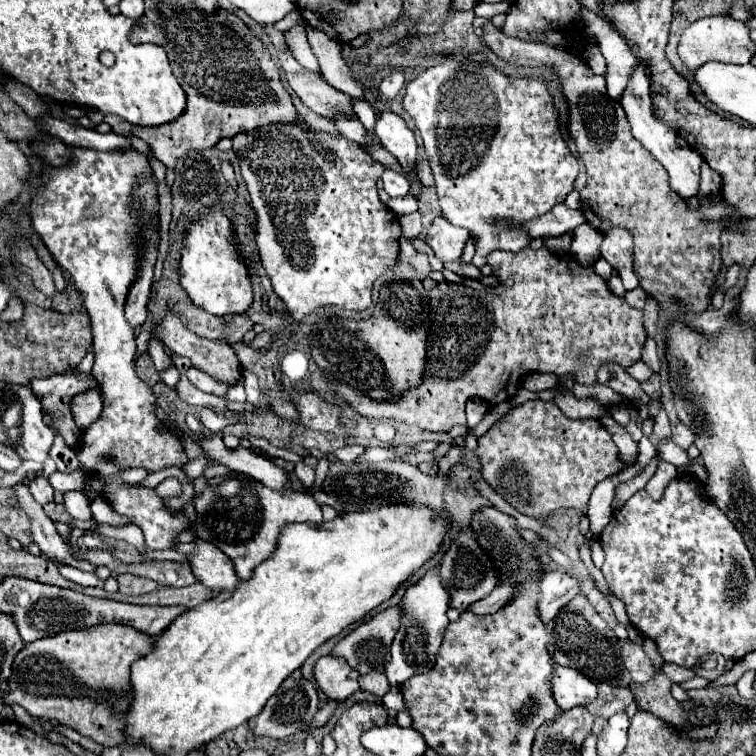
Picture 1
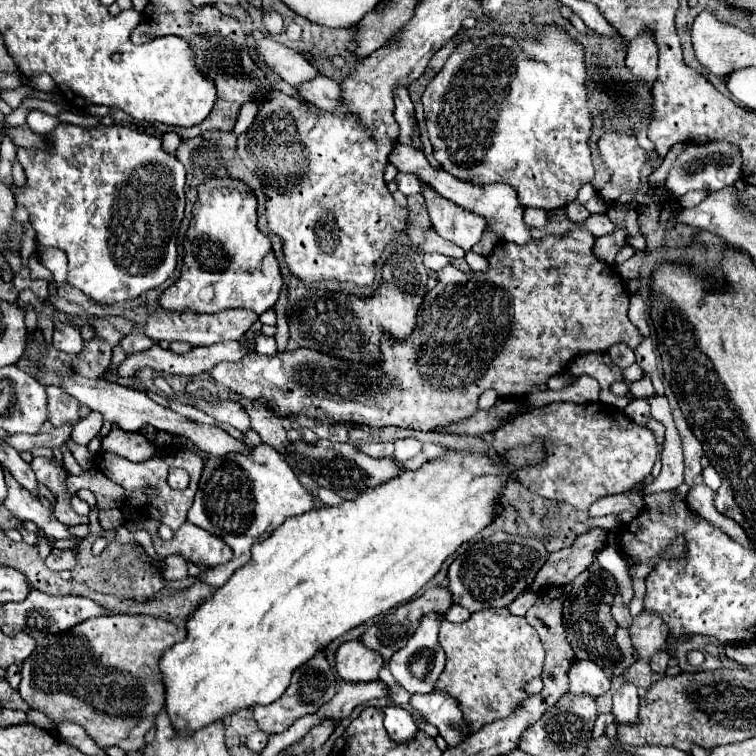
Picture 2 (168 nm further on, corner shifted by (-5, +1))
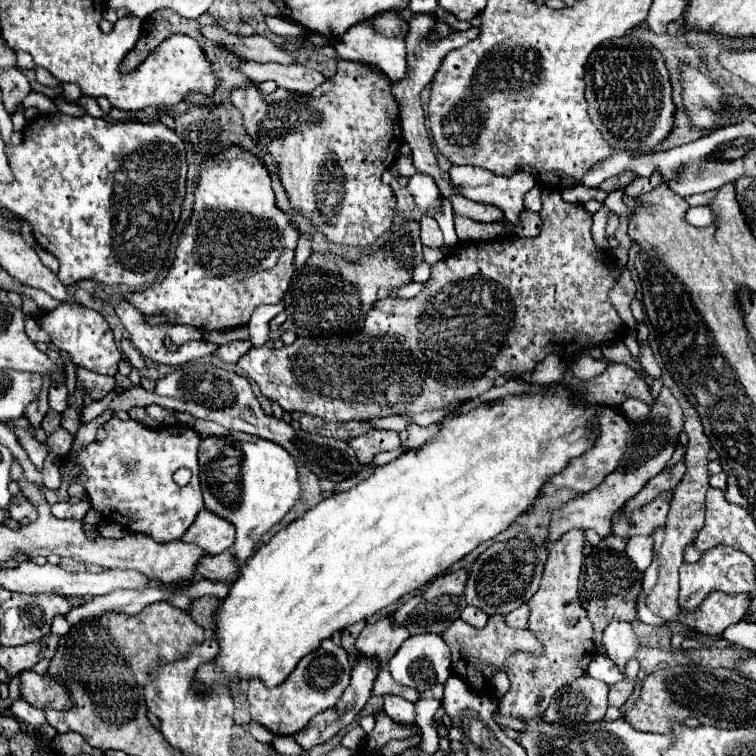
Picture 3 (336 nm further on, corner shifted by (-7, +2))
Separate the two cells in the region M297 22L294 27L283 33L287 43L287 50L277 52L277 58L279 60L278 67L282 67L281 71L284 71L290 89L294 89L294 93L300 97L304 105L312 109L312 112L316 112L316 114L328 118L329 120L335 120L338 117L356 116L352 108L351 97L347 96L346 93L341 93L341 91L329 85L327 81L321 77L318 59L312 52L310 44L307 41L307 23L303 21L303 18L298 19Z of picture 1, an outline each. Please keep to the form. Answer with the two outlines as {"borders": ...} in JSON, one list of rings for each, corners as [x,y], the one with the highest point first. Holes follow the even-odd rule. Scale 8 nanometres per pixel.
{"borders":[[[[303,18],[298,19],[297,22],[298,23],[296,23],[294,27],[283,33],[287,43],[287,50],[290,51],[291,55],[293,55],[298,62],[300,62],[302,67],[321,76],[318,59],[312,52],[310,44],[307,41],[307,23],[303,21]]],[[[289,50],[278,51],[277,58],[278,67],[282,67],[290,89],[294,89],[294,93],[312,112],[329,120],[356,116],[351,97],[329,85],[323,77],[302,67]]]]}

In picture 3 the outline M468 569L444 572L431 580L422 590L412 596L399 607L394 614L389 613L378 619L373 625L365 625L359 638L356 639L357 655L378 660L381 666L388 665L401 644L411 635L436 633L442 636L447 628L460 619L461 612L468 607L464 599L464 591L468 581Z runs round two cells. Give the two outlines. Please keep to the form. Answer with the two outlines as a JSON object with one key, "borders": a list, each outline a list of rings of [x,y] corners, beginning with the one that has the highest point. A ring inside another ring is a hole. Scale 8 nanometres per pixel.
{"borders":[[[[468,569],[444,572],[431,580],[422,590],[412,593],[412,596],[394,611],[394,623],[396,626],[403,626],[410,631],[411,635],[436,633],[442,636],[447,628],[460,619],[461,612],[468,607],[464,599],[464,591],[468,581]]],[[[389,613],[373,625],[365,625],[356,639],[357,655],[378,660],[381,666],[388,665],[401,644],[411,636],[403,626],[396,626],[394,614]]]]}

